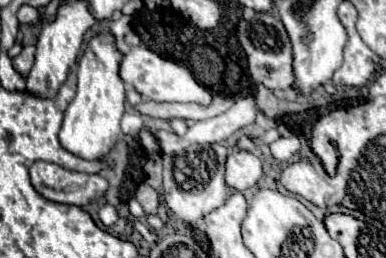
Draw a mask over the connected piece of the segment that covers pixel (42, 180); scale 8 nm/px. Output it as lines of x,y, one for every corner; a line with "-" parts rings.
47,161
33,163
29,175
37,193
53,203
85,207
99,201
107,191
107,181
103,177
73,173

